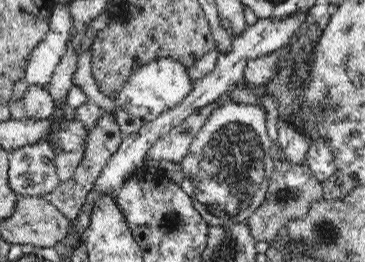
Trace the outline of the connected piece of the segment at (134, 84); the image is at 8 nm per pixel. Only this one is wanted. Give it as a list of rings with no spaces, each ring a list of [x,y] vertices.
[[[171,57],[159,58],[133,70],[122,88],[111,97],[114,100],[114,118],[120,130],[125,135],[133,135],[165,111],[175,109],[193,91],[194,81],[187,71],[185,64]]]

